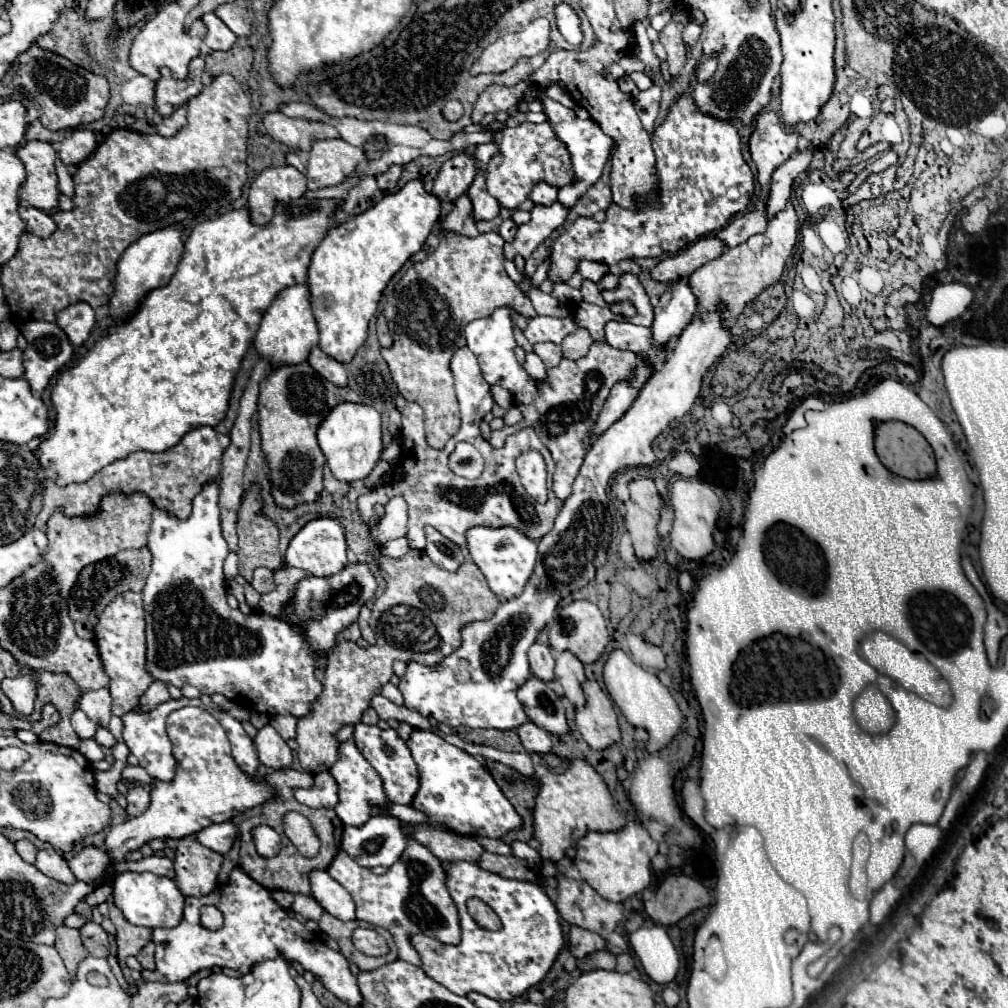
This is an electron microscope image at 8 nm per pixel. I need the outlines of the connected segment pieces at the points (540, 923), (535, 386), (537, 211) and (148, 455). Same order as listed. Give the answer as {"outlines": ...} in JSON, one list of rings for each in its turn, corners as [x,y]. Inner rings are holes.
{"outlines":[[[[452,861],[446,863],[446,887],[458,909],[462,941],[454,949],[446,949],[448,945],[428,935],[410,935],[410,943],[420,953],[422,969],[428,977],[456,995],[476,991],[496,1001],[516,1001],[526,989],[544,979],[564,945],[564,937],[558,911],[538,883],[506,879],[484,871],[478,863]],[[470,897],[482,897],[498,913],[502,921],[500,931],[486,931],[474,923],[466,909],[466,899]]],[[[498,307],[492,315],[476,319],[466,325],[466,343],[468,349],[476,355],[482,375],[490,385],[502,385],[514,395],[516,407],[522,411],[524,421],[512,427],[502,427],[492,431],[490,445],[502,447],[504,439],[522,427],[532,427],[540,441],[548,447],[556,469],[552,475],[552,491],[558,499],[566,499],[572,491],[572,481],[584,461],[584,455],[590,445],[590,433],[596,425],[596,419],[602,411],[602,405],[610,389],[620,381],[630,381],[638,357],[632,351],[620,351],[608,347],[608,343],[594,343],[586,357],[578,361],[562,359],[554,369],[548,369],[548,379],[544,383],[530,379],[530,375],[516,361],[516,341],[512,335],[512,307]]],[[[554,203],[550,207],[534,205],[532,209],[532,219],[524,225],[518,227],[514,241],[504,244],[504,256],[510,261],[514,261],[518,255],[528,259],[532,251],[544,243],[544,239],[550,237],[550,233],[564,223],[568,215],[568,209],[560,207],[560,203]]],[[[196,427],[188,431],[176,447],[162,453],[134,451],[126,459],[110,463],[108,467],[104,467],[84,483],[70,483],[66,487],[56,487],[54,475],[50,475],[46,479],[46,489],[44,489],[46,507],[40,511],[36,527],[46,529],[46,519],[52,515],[52,511],[58,505],[64,505],[66,515],[92,515],[96,511],[100,497],[106,495],[108,491],[122,491],[122,493],[144,491],[152,499],[152,503],[164,507],[166,511],[172,511],[180,519],[186,519],[192,511],[192,495],[200,491],[200,483],[220,473],[220,459],[228,443],[230,437],[216,433],[212,427]]]]}

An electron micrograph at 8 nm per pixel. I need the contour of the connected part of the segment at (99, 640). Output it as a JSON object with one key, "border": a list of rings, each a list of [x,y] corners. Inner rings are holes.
{"border":[[[127,591],[117,596],[100,615],[96,625],[96,645],[110,677],[112,713],[122,717],[138,707],[140,697],[154,681],[146,671],[146,635],[144,635],[144,606],[141,593]]]}

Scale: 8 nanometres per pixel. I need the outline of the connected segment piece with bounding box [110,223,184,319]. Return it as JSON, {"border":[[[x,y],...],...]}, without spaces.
{"border":[[[174,223],[170,227],[152,231],[136,239],[122,255],[118,263],[118,275],[116,275],[116,291],[110,299],[110,315],[114,319],[122,319],[136,311],[142,297],[154,289],[168,285],[172,275],[176,273],[176,267],[184,255],[184,241],[182,241],[182,225]]]}

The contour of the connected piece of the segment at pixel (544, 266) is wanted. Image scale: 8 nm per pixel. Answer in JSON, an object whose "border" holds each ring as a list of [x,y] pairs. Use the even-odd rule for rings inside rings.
{"border":[[[550,255],[538,265],[538,269],[536,269],[536,273],[532,275],[532,279],[530,279],[530,283],[532,283],[532,287],[538,287],[546,277],[548,277],[548,271],[550,271],[550,265],[552,265],[552,261],[550,261]]]}

